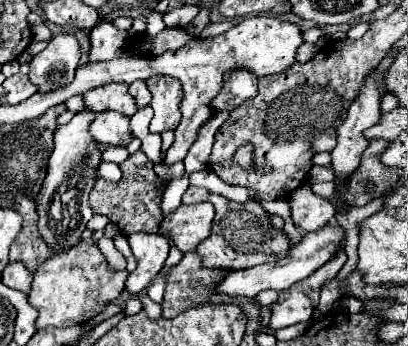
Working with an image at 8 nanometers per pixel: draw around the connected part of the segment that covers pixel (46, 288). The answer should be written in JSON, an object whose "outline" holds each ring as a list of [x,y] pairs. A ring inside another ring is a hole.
{"outline":[[[91,238],[79,242],[63,254],[45,260],[37,268],[29,292],[29,302],[33,302],[33,306],[39,310],[37,330],[47,326],[75,326],[89,322],[123,292],[127,276],[129,270],[109,268],[107,258]]]}

